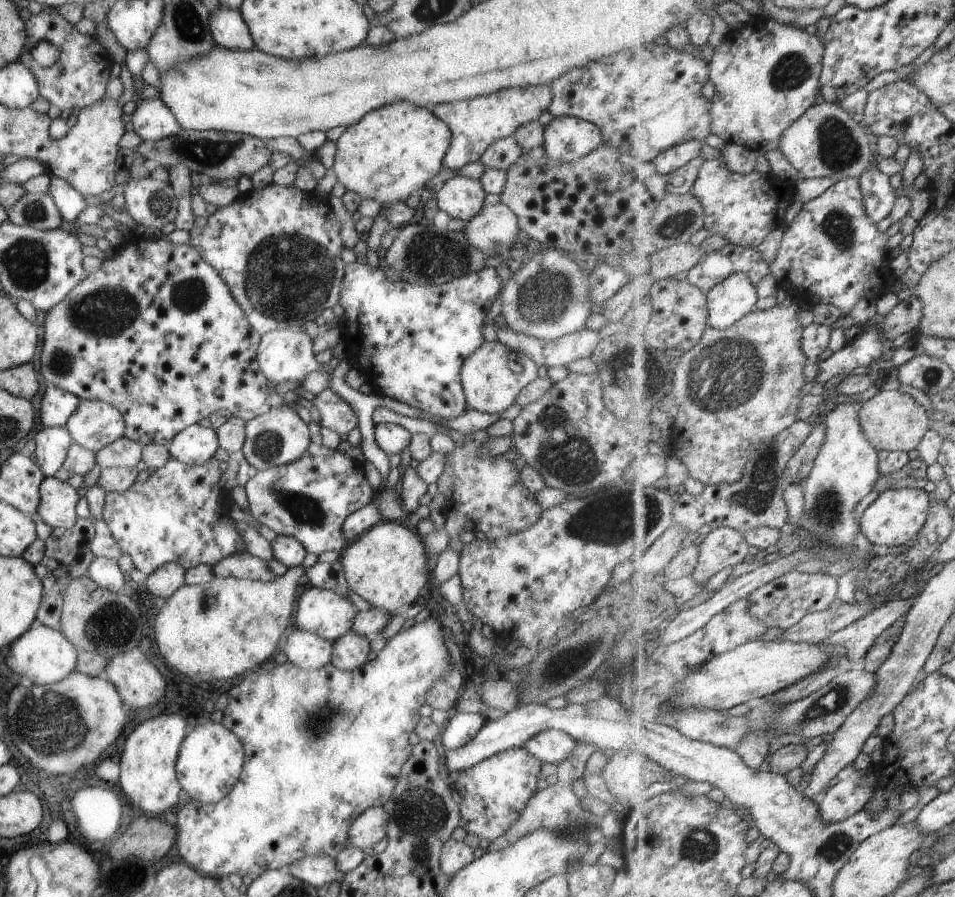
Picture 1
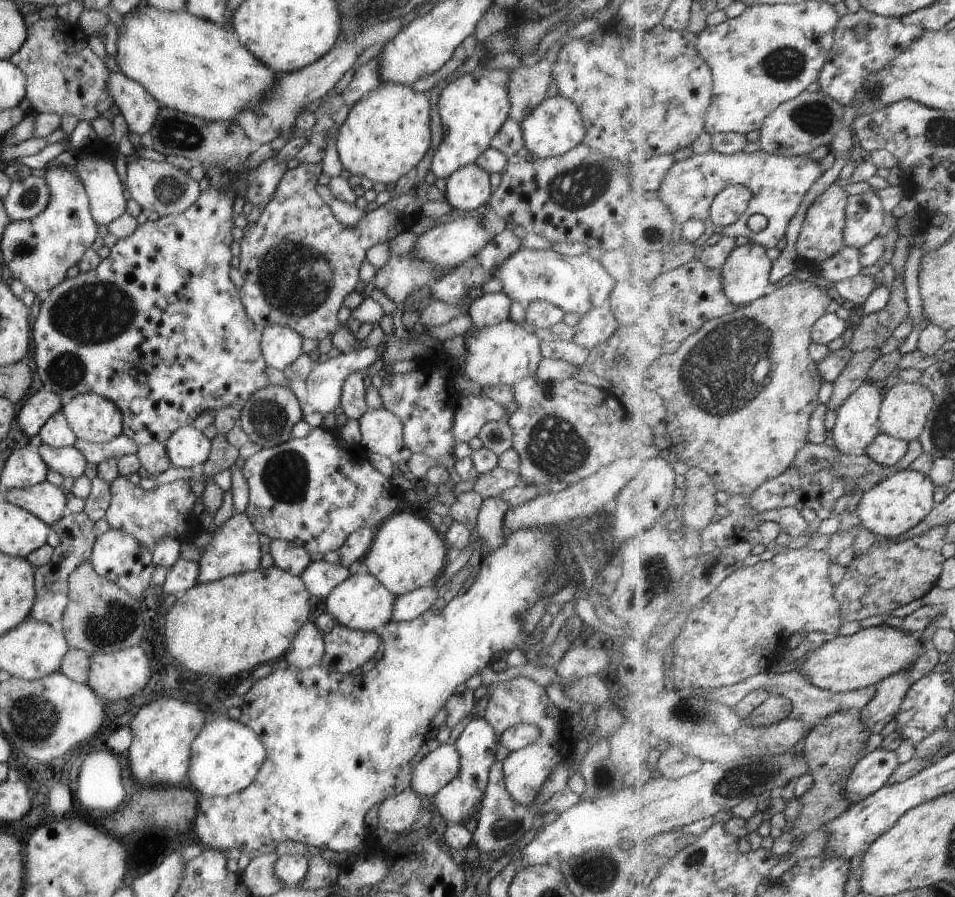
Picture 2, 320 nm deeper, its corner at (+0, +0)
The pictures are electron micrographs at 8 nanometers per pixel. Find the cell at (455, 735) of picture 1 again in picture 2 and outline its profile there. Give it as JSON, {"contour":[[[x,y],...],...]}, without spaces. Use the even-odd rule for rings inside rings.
{"contour":[[[473,717],[465,724],[454,742],[455,750],[459,754],[457,774],[431,797],[436,816],[449,824],[465,824],[469,819],[476,818],[476,806],[479,807],[477,804],[482,798],[490,766],[495,760],[498,737],[493,727],[489,726],[483,717]]]}

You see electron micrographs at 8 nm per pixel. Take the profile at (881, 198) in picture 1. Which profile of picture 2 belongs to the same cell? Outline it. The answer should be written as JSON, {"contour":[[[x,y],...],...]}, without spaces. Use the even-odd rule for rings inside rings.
{"contour":[[[873,191],[851,195],[846,206],[844,239],[846,246],[863,249],[885,233],[885,208]]]}

